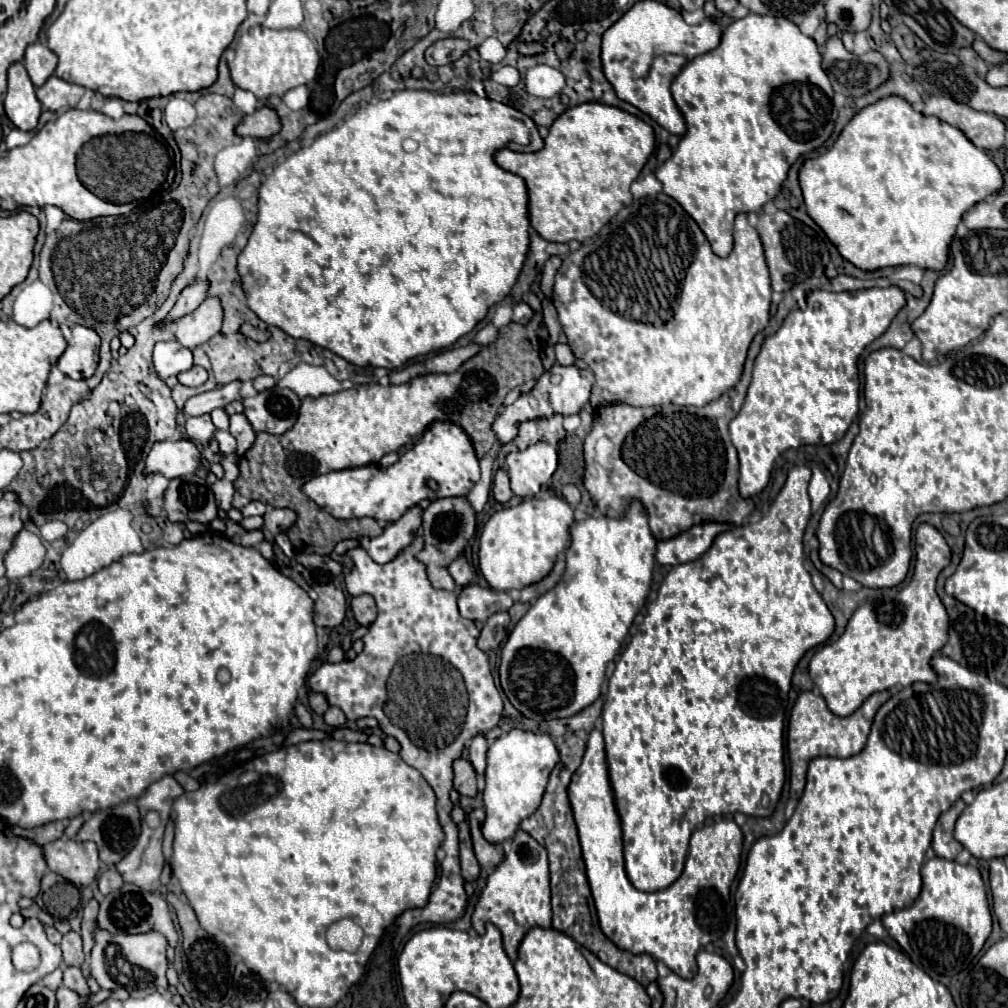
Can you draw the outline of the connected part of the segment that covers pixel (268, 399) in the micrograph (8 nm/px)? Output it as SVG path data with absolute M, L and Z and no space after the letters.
M272 387L268 391L248 397L244 403L244 415L254 431L266 431L282 435L288 431L298 417L300 399L294 391Z

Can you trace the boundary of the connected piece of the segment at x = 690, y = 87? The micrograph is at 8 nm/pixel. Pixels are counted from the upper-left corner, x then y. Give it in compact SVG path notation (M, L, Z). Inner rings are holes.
M748 13L746 17L730 23L724 33L722 33L722 41L716 49L704 53L704 55L698 55L694 57L692 61L688 61L684 65L684 69L676 75L676 79L672 81L672 97L678 105L678 109L682 111L684 115L684 121L686 121L686 133L684 137L680 139L676 151L672 153L672 157L668 161L664 161L658 171L656 171L656 179L662 183L662 191L676 199L684 211L700 225L700 229L704 231L704 235L708 237L710 245L712 245L712 251L718 255L718 257L728 257L733 247L733 226L734 217L738 213L750 213L750 211L760 211L764 203L772 201L776 197L776 193L780 191L784 179L786 179L786 173L790 169L790 165L804 153L812 151L812 149L818 149L832 133L834 129L834 121L836 121L836 109L832 105L832 85L830 85L830 79L828 75L822 71L820 67L820 53L818 53L818 47L814 43L812 37L806 37L792 21L784 19L784 17L770 17L770 15L756 15L756 13Z

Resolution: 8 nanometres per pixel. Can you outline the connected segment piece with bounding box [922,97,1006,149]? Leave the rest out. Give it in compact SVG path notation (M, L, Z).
M930 97L922 111L934 115L966 133L966 137L980 149L1000 149L1004 145L1006 125L1000 117L984 111L976 111L966 103L950 97Z

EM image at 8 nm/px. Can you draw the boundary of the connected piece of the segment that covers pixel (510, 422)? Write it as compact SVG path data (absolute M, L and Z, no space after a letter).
M554 365L550 371L546 371L546 373L536 381L536 385L530 389L528 395L518 397L512 405L504 407L504 411L496 417L496 421L492 423L492 431L494 431L496 439L498 439L498 443L500 443L500 445L510 443L510 441L516 437L518 425L520 425L524 419L548 417L548 415L554 415L554 413L560 413L560 415L574 415L574 413L578 413L578 411L590 401L592 383L594 383L594 373L592 373L592 371L578 369L576 365L570 365L570 367Z

